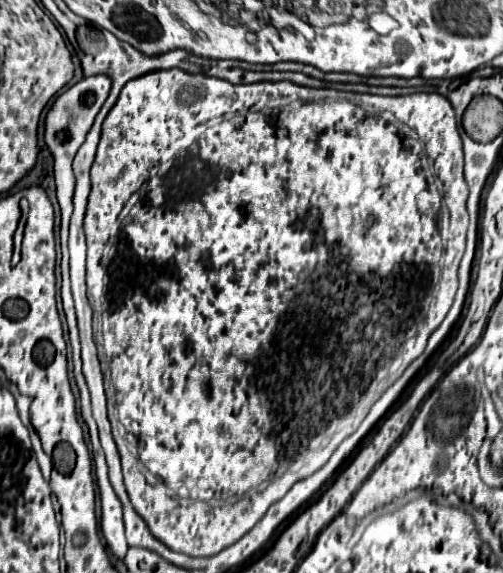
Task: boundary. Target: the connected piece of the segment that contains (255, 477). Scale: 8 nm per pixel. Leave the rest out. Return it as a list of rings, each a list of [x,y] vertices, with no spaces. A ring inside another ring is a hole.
[[[165,69],[165,71],[155,71],[155,73],[147,73],[147,75],[143,75],[143,77],[137,77],[137,79],[133,79],[133,81],[129,81],[129,83],[127,83],[127,85],[125,85],[125,87],[123,87],[123,91],[121,91],[121,95],[119,95],[119,99],[117,99],[117,103],[115,103],[115,105],[113,105],[113,109],[111,109],[111,111],[109,111],[109,115],[107,115],[107,119],[105,119],[105,121],[103,121],[103,131],[101,131],[101,141],[99,141],[99,147],[97,147],[97,155],[95,155],[95,163],[93,163],[93,167],[91,167],[91,185],[93,185],[93,187],[91,187],[91,195],[89,195],[89,205],[87,205],[87,213],[85,213],[85,235],[87,235],[87,293],[89,293],[89,303],[91,303],[91,307],[93,307],[93,315],[95,315],[95,317],[93,317],[93,337],[94,337],[94,340],[95,340],[95,343],[96,343],[96,347],[97,347],[97,351],[98,351],[98,358],[99,358],[99,361],[100,361],[100,365],[101,365],[101,369],[102,369],[102,372],[103,372],[103,380],[104,380],[104,389],[105,389],[105,393],[106,393],[106,397],[107,397],[107,414],[108,414],[108,419],[109,419],[109,421],[111,421],[111,427],[113,427],[113,437],[115,437],[115,443],[117,443],[117,447],[119,447],[119,453],[121,453],[121,463],[123,463],[123,477],[125,477],[125,487],[127,487],[127,493],[129,493],[129,499],[131,499],[131,503],[133,503],[133,509],[135,509],[135,511],[137,511],[137,513],[139,513],[139,515],[141,515],[141,519],[143,519],[143,521],[145,521],[145,523],[147,523],[147,527],[149,527],[149,531],[151,531],[151,535],[153,535],[153,537],[155,537],[155,539],[159,539],[159,541],[161,541],[161,543],[163,543],[163,545],[165,545],[165,547],[169,547],[169,549],[171,549],[171,551],[177,551],[177,553],[185,553],[185,555],[189,555],[189,557],[213,557],[213,555],[217,555],[217,553],[219,553],[219,551],[223,551],[223,549],[225,549],[225,547],[229,547],[229,545],[233,545],[233,543],[237,543],[237,541],[239,541],[239,539],[241,539],[241,537],[243,537],[243,535],[245,535],[245,533],[247,533],[247,531],[251,531],[251,529],[253,529],[253,525],[255,525],[255,523],[257,523],[257,521],[259,521],[259,519],[261,519],[261,517],[263,517],[263,515],[265,515],[265,513],[267,513],[267,509],[269,509],[269,507],[271,507],[271,505],[273,505],[273,503],[275,503],[275,501],[279,501],[279,499],[281,499],[281,497],[285,497],[285,493],[287,493],[287,491],[289,491],[289,489],[291,489],[291,487],[293,487],[293,485],[295,485],[295,483],[297,483],[297,481],[301,481],[301,479],[307,479],[307,477],[309,477],[309,475],[313,475],[313,473],[315,473],[315,471],[317,471],[317,469],[321,469],[321,465],[323,465],[323,463],[327,463],[327,461],[329,461],[329,457],[331,457],[331,455],[333,455],[333,451],[335,451],[335,449],[337,449],[337,447],[339,447],[339,443],[341,443],[341,441],[343,441],[343,439],[345,439],[345,437],[349,437],[349,435],[351,435],[351,433],[353,433],[353,431],[355,431],[355,429],[357,429],[357,427],[359,427],[359,423],[361,423],[361,421],[363,421],[363,417],[365,417],[365,415],[367,415],[367,413],[369,413],[369,409],[371,409],[371,405],[373,405],[373,403],[375,403],[375,401],[377,401],[377,399],[379,399],[379,397],[381,397],[381,395],[383,395],[383,393],[385,393],[385,389],[387,389],[387,387],[391,387],[391,385],[393,385],[393,383],[391,383],[391,381],[393,381],[393,379],[395,379],[395,377],[399,377],[399,371],[401,371],[401,369],[405,369],[405,365],[407,365],[407,363],[411,363],[411,361],[413,361],[413,359],[415,359],[415,357],[417,357],[417,355],[419,355],[419,353],[423,353],[423,349],[425,349],[425,345],[427,345],[427,337],[429,337],[429,335],[431,335],[431,333],[433,333],[433,331],[435,331],[435,329],[437,329],[437,325],[439,325],[439,323],[441,323],[441,321],[443,321],[443,317],[445,317],[445,315],[447,315],[447,309],[451,309],[451,303],[453,303],[453,295],[455,295],[455,291],[457,291],[457,267],[459,267],[459,261],[461,261],[461,257],[463,257],[463,251],[465,251],[465,247],[466,247],[466,242],[465,242],[465,233],[467,233],[467,225],[469,225],[469,215],[467,215],[467,207],[465,207],[465,203],[467,203],[467,195],[469,195],[469,189],[467,189],[467,183],[465,183],[465,179],[464,179],[464,173],[463,173],[463,168],[464,168],[464,154],[463,154],[463,147],[462,147],[462,140],[461,140],[461,137],[460,137],[460,134],[459,134],[459,131],[457,131],[457,120],[456,120],[456,117],[455,117],[455,111],[454,111],[454,109],[451,109],[451,103],[449,103],[449,101],[447,101],[447,97],[443,97],[443,95],[439,95],[439,93],[428,93],[428,92],[422,92],[422,91],[420,91],[420,92],[415,92],[415,93],[413,93],[413,95],[403,95],[403,97],[379,97],[379,95],[361,95],[361,93],[343,93],[343,91],[335,91],[335,89],[311,89],[311,87],[301,87],[301,85],[295,85],[295,83],[291,83],[291,81],[281,81],[281,83],[255,83],[255,85],[231,85],[231,83],[227,83],[227,81],[223,81],[223,79],[217,79],[217,77],[207,77],[207,75],[189,75],[189,73],[185,73],[185,71],[181,71],[181,69]],[[158,165],[161,165],[161,167],[159,167],[159,173],[157,173],[157,175],[155,175],[155,177],[153,177],[153,179],[151,179],[151,177],[150,177],[150,175],[149,175],[149,179],[147,179],[147,173],[149,173],[149,171],[151,171],[151,169],[153,169],[153,167],[156,167],[156,166],[158,166]],[[103,275],[105,275],[105,277],[106,277],[106,278],[105,278],[105,281],[106,281],[106,282],[105,282],[105,295],[107,295],[107,309],[105,309],[105,311],[103,311],[103,312],[102,312],[102,314],[101,314],[101,320],[100,320],[100,321],[101,321],[101,327],[102,327],[102,334],[101,334],[101,333],[99,333],[99,313],[101,313],[101,303],[99,303],[99,299],[101,299],[101,285],[103,285]],[[149,475],[155,475],[155,483],[153,483],[153,481],[149,481]]]

